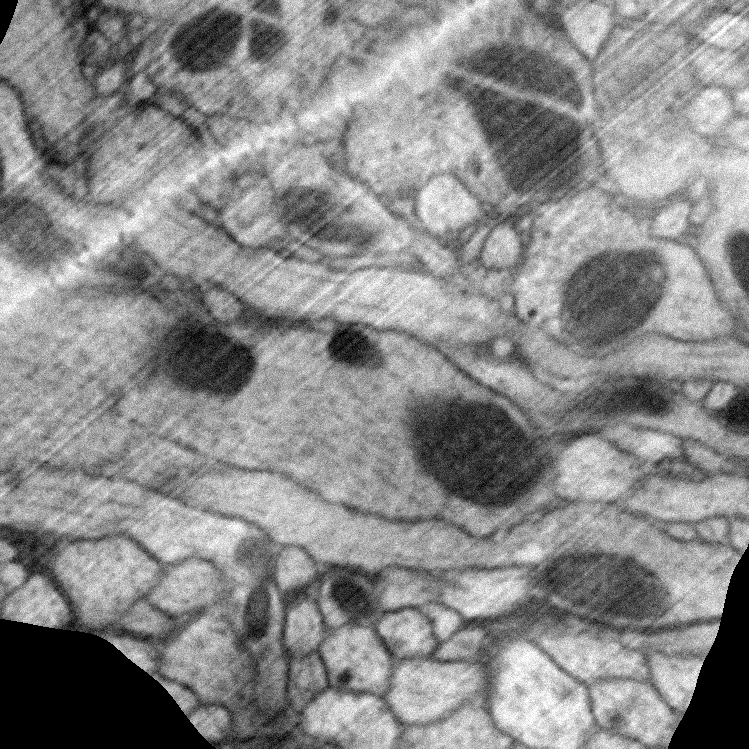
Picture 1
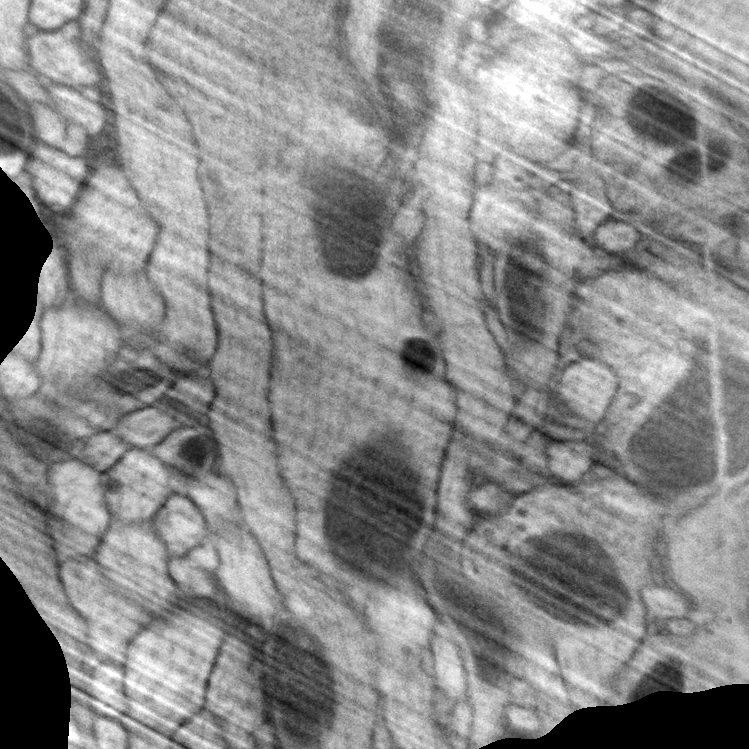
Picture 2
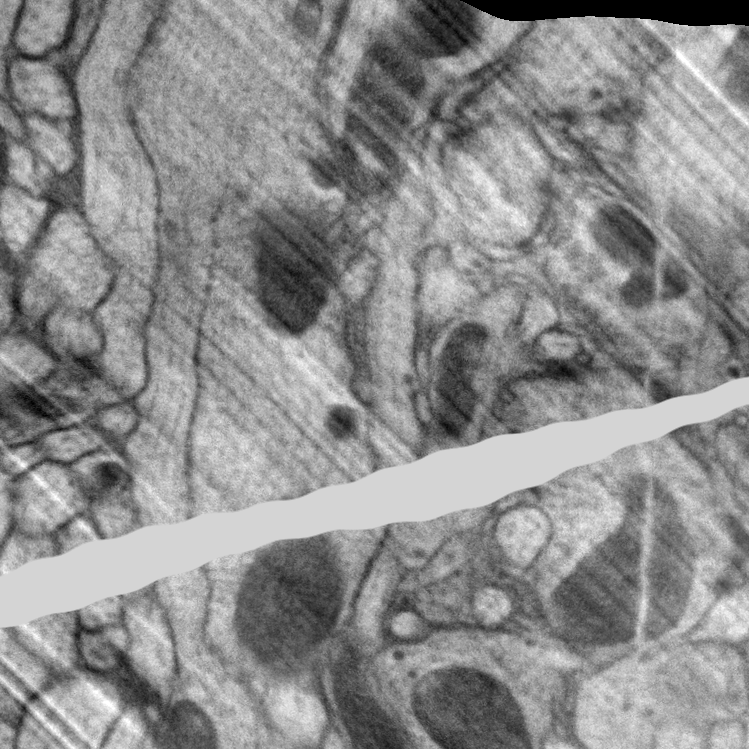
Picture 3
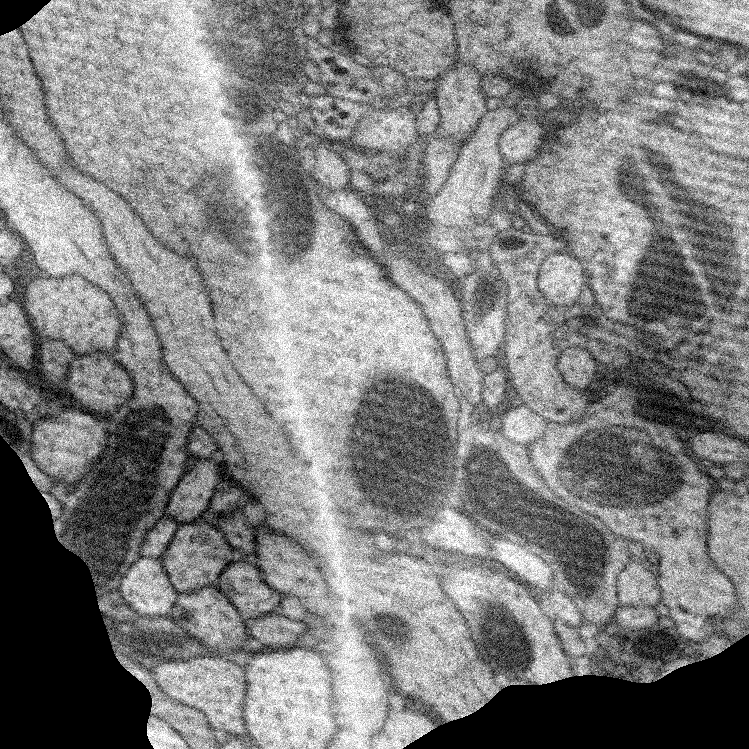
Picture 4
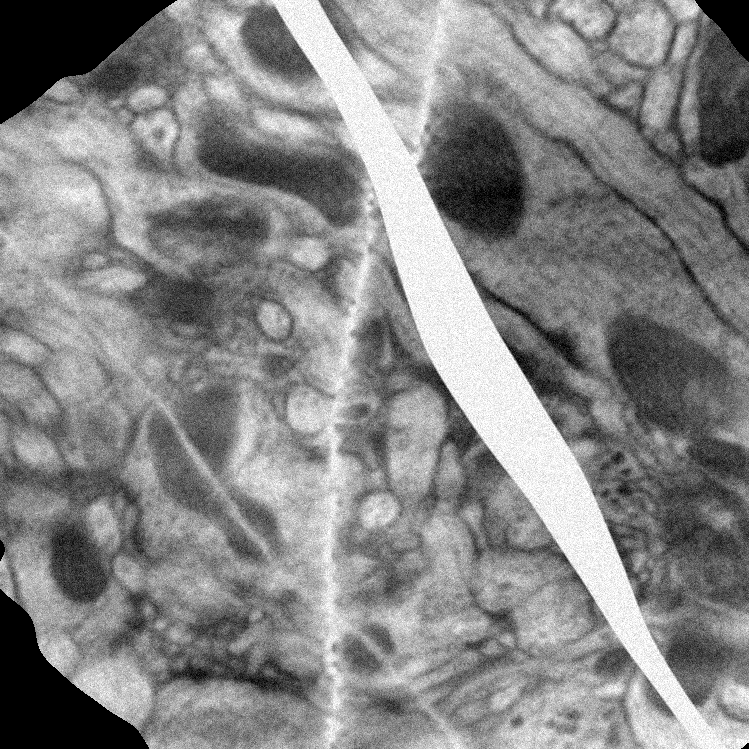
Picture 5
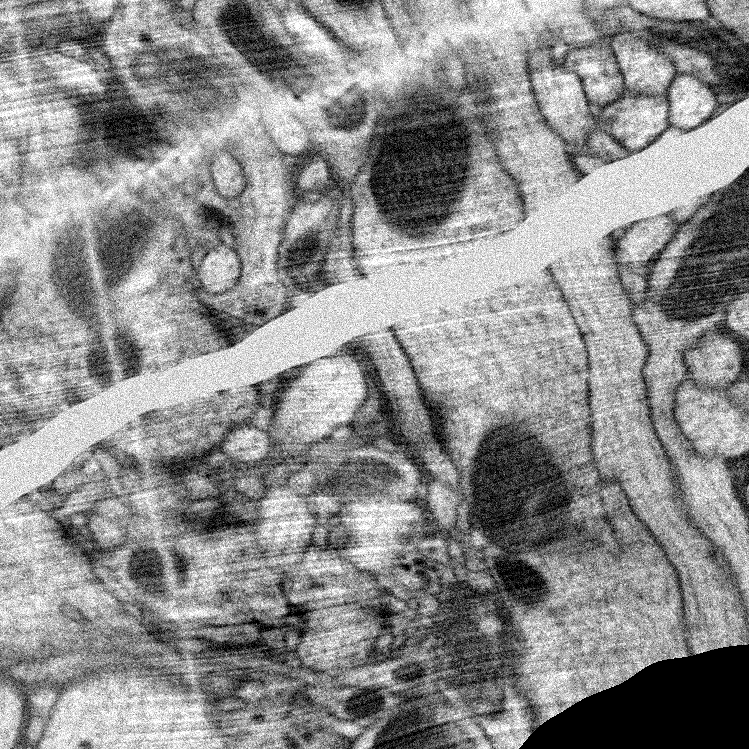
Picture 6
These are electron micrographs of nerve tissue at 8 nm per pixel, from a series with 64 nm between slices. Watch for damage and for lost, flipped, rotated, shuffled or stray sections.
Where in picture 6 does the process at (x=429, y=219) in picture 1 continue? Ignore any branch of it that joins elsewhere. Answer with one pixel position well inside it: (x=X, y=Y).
(x=218, y=270)

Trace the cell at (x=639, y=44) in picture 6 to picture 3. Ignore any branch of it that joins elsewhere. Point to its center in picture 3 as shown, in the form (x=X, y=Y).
(x=45, y=622)

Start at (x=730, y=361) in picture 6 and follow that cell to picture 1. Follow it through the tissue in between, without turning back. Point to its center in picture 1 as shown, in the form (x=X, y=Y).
(x=186, y=589)

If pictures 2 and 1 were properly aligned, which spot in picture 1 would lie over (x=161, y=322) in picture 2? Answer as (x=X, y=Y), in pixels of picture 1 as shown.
(x=213, y=567)

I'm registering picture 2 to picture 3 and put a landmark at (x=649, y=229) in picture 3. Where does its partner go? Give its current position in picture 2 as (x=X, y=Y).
(x=687, y=104)

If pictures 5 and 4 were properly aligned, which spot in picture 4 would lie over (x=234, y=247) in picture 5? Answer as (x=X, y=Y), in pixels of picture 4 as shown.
(x=600, y=448)

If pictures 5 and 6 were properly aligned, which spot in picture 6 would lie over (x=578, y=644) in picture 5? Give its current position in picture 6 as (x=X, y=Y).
(x=346, y=673)

